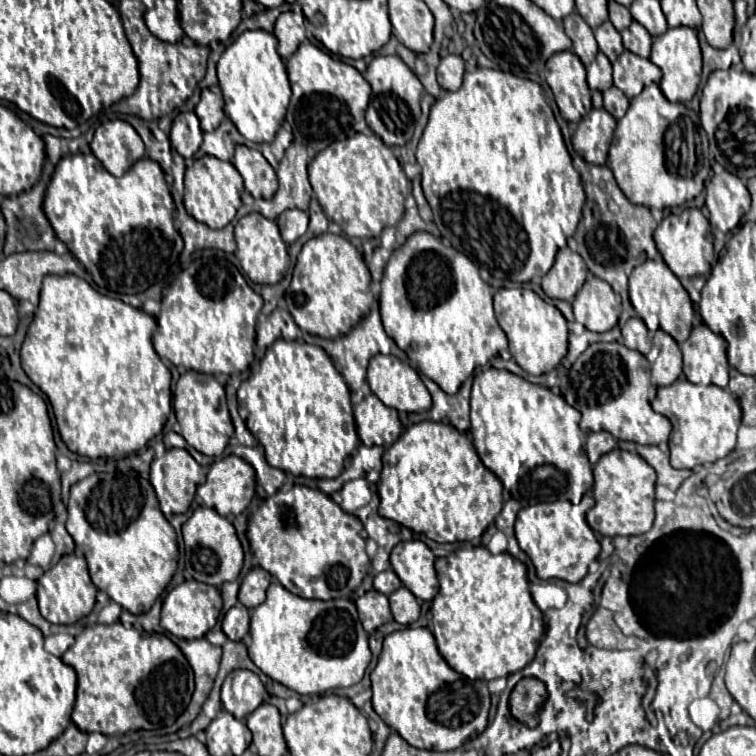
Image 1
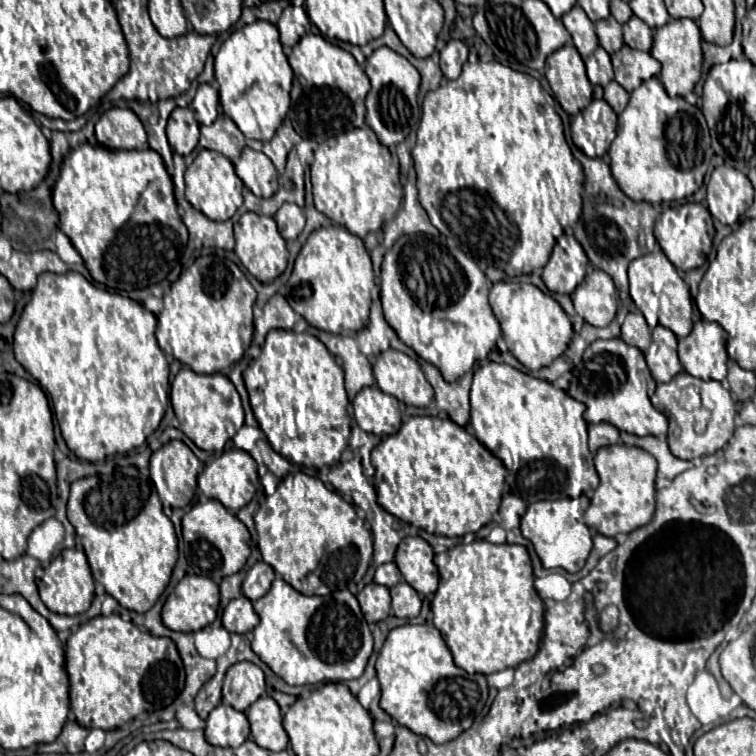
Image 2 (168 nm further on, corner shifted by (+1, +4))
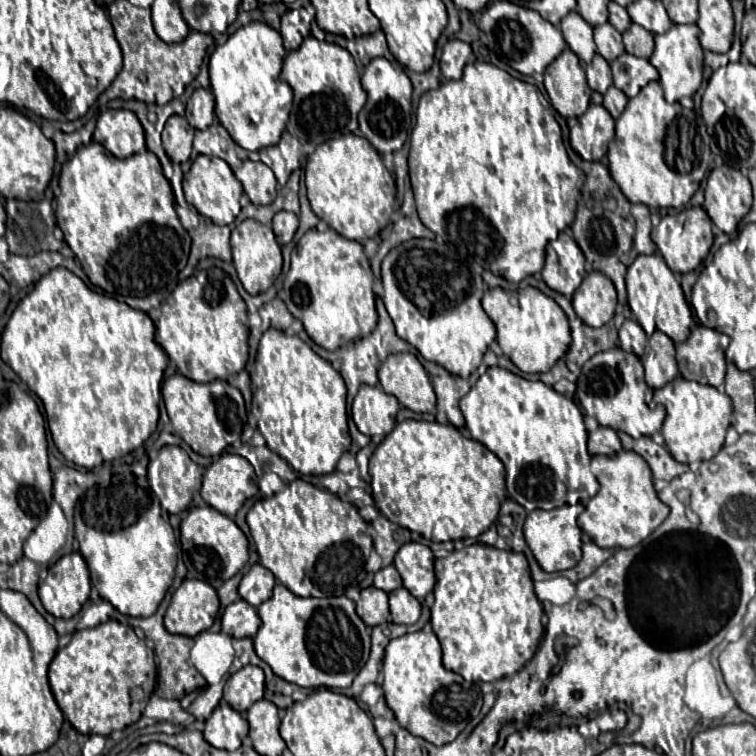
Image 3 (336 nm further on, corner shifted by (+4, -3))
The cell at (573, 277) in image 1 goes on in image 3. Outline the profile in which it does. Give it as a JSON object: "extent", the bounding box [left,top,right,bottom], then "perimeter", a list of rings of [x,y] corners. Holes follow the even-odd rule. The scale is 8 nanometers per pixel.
{"extent":[541,231,585,299],"perimeter":[[[565,231],[547,245],[545,267],[541,271],[543,281],[549,289],[571,299],[575,289],[581,285],[585,275],[585,257],[579,245]]]}

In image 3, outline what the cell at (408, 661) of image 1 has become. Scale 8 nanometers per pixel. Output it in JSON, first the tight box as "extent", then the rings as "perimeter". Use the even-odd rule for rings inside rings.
{"extent":[383,631,481,745],"perimeter":[[[415,631],[391,639],[383,657],[383,695],[395,719],[415,737],[423,737],[433,745],[445,745],[471,721],[471,709],[481,709],[481,689],[467,683],[461,675],[447,671],[441,663],[441,645],[435,633]]]}

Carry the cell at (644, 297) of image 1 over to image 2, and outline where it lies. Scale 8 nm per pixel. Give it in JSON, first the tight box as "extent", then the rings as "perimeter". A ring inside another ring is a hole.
{"extent":[628,250,693,338],"perimeter":[[[662,250],[644,254],[632,260],[628,266],[629,295],[638,310],[644,314],[650,328],[662,325],[670,328],[678,338],[688,336],[692,330],[693,299],[688,286],[679,276],[677,269],[668,262]]]}

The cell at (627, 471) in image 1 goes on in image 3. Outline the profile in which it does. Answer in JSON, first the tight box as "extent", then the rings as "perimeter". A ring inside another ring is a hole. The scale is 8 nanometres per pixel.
{"extent":[579,451,669,549],"perimeter":[[[633,451],[595,455],[591,459],[591,471],[599,481],[599,491],[581,513],[579,523],[581,523],[581,529],[599,547],[605,547],[605,549],[635,547],[643,539],[647,539],[669,515],[669,507],[659,501],[653,489],[651,469],[641,455]]]}

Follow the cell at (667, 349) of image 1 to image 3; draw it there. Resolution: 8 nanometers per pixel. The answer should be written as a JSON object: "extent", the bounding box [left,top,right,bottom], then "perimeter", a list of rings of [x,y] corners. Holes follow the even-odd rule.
{"extent":[641,331,679,389],"perimeter":[[[661,331],[651,335],[649,347],[647,347],[645,355],[641,357],[641,362],[644,367],[645,381],[653,389],[665,387],[679,373],[677,363],[675,363],[675,345]]]}

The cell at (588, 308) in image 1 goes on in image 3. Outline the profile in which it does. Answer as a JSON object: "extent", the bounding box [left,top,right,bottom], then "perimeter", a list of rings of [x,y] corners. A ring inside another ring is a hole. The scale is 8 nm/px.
{"extent":[573,271,617,327],"perimeter":[[[591,271],[573,295],[573,309],[577,317],[589,327],[603,327],[613,319],[617,293],[609,277]]]}

